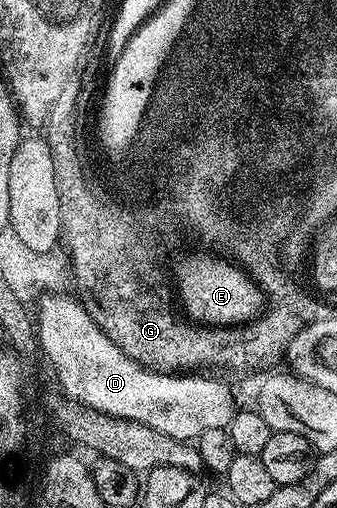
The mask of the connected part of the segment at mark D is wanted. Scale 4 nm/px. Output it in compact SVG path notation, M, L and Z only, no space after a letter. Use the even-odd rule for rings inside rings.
M52 300L38 306L36 333L41 355L49 359L49 367L58 367L70 392L109 416L144 422L160 434L187 442L197 441L204 430L230 427L236 405L234 392L224 381L213 380L210 374L169 376L144 370L103 339L82 309L69 301Z

